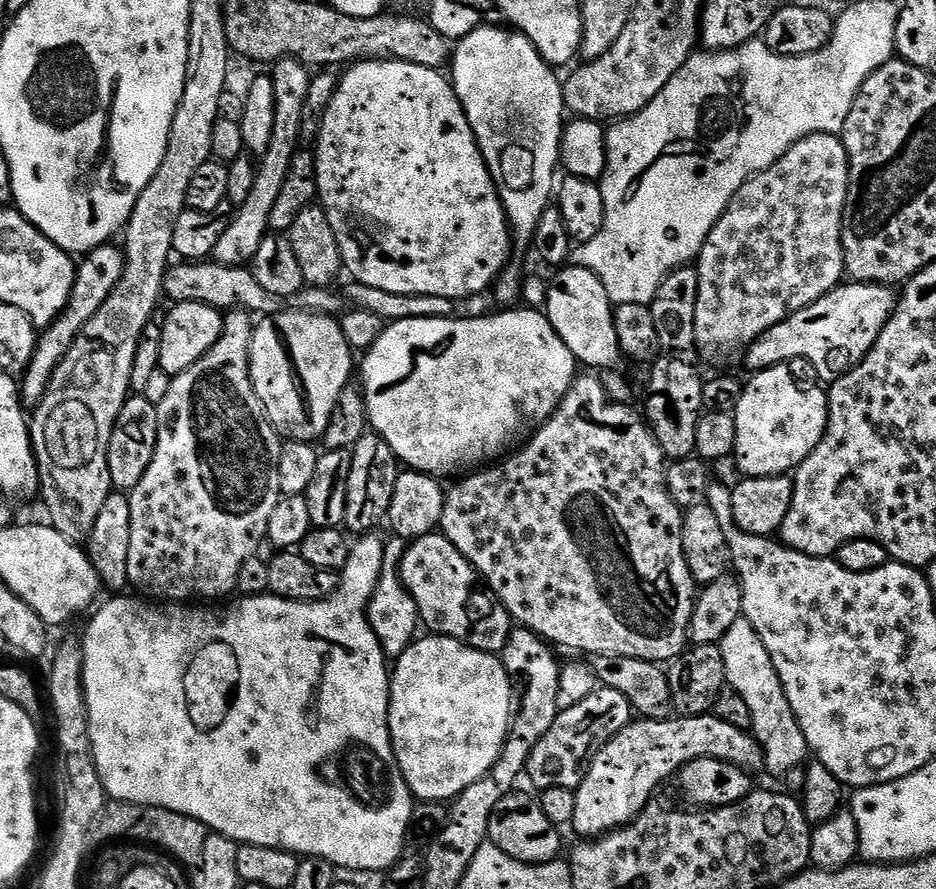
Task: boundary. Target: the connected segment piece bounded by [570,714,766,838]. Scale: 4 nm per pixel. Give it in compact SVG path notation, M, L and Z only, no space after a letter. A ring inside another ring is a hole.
M715 714L667 720L633 719L598 750L586 778L575 788L571 831L576 831L580 838L595 838L624 827L649 807L648 799L663 780L671 776L673 779L683 764L698 758L718 758L745 770L757 770L766 764L765 749L751 731L730 726L730 722L722 722Z

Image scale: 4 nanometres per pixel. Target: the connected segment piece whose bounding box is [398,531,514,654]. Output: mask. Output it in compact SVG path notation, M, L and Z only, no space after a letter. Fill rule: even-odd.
M439 531L431 532L429 536L419 536L405 548L408 549L405 550L404 557L401 558L400 565L398 565L400 581L404 583L406 590L418 606L421 625L429 633L437 636L449 636L458 642L469 644L471 648L493 654L503 653L503 648L509 647L508 639L512 636L514 621L506 610L506 606L502 606L499 598L488 591L482 583L476 567Z

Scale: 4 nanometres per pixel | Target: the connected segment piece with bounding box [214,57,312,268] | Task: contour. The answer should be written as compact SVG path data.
M284 57L277 61L270 74L274 86L274 134L270 134L270 146L264 156L259 157L256 169L254 190L250 190L250 198L235 209L224 233L218 238L218 246L214 260L227 267L242 268L253 263L259 248L263 246L265 237L269 235L270 210L274 210L274 202L278 202L278 194L286 182L286 174L290 174L290 162L301 147L300 127L302 126L302 110L309 93L311 73L309 69L292 57Z

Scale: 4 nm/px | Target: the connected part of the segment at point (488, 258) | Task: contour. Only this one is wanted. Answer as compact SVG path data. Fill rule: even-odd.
M365 58L353 63L348 70L345 76L339 77L336 92L320 118L320 135L314 141L314 155L318 204L324 209L334 230L334 238L338 238L340 258L346 272L350 274L349 277L366 286L389 291L390 294L440 296L440 232L452 232L452 188L440 188L440 184L472 184L468 192L464 192L464 188L456 192L456 302L463 301L467 296L476 296L487 288L489 291L495 285L497 276L509 263L508 251L513 251L514 240L510 235L508 216L504 213L496 184L492 181L483 154L480 153L476 135L464 113L462 102L452 88L451 79L443 71L391 58Z

